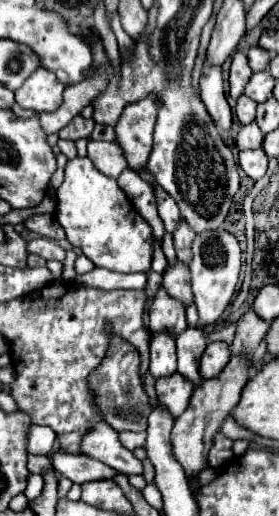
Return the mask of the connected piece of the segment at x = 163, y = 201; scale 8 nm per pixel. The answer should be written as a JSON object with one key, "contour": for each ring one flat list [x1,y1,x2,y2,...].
{"contour":[[154,188,154,194,156,194,156,202,158,204,158,214,164,222,164,228,166,232,174,234,174,228,178,228,178,220,180,220,180,212,178,212,178,206,174,204,174,200,162,190,162,188]]}

